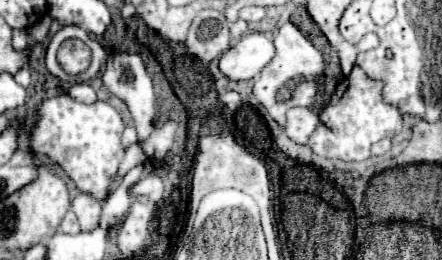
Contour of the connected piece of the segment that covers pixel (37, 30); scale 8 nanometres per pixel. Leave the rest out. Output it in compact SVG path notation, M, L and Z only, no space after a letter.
M42 16L42 18L30 28L30 46L42 42L42 40L48 36L50 24L52 24L52 18L50 18L50 16Z

